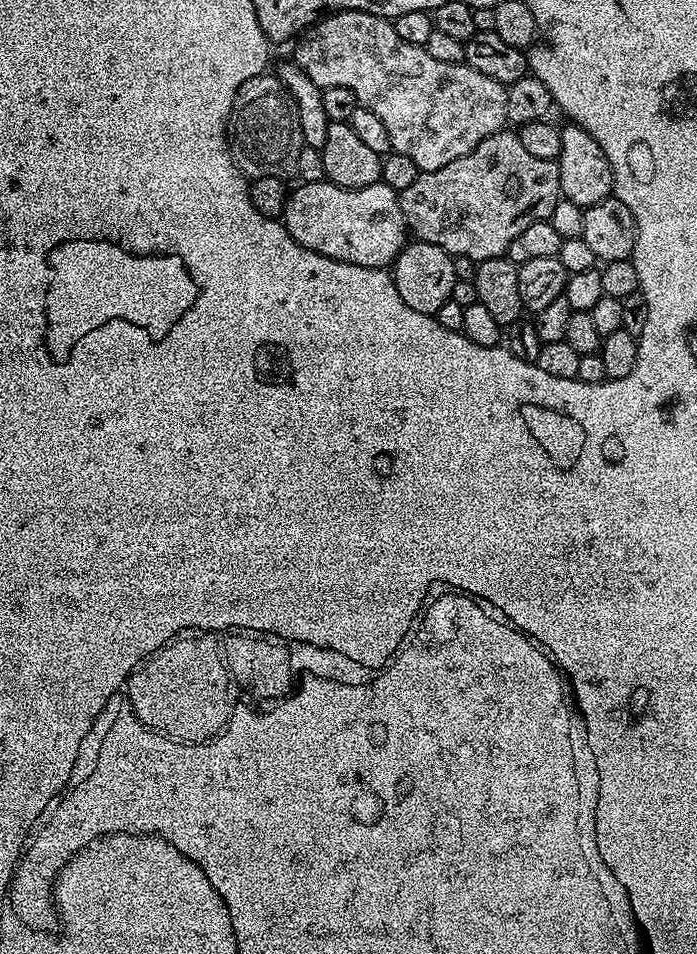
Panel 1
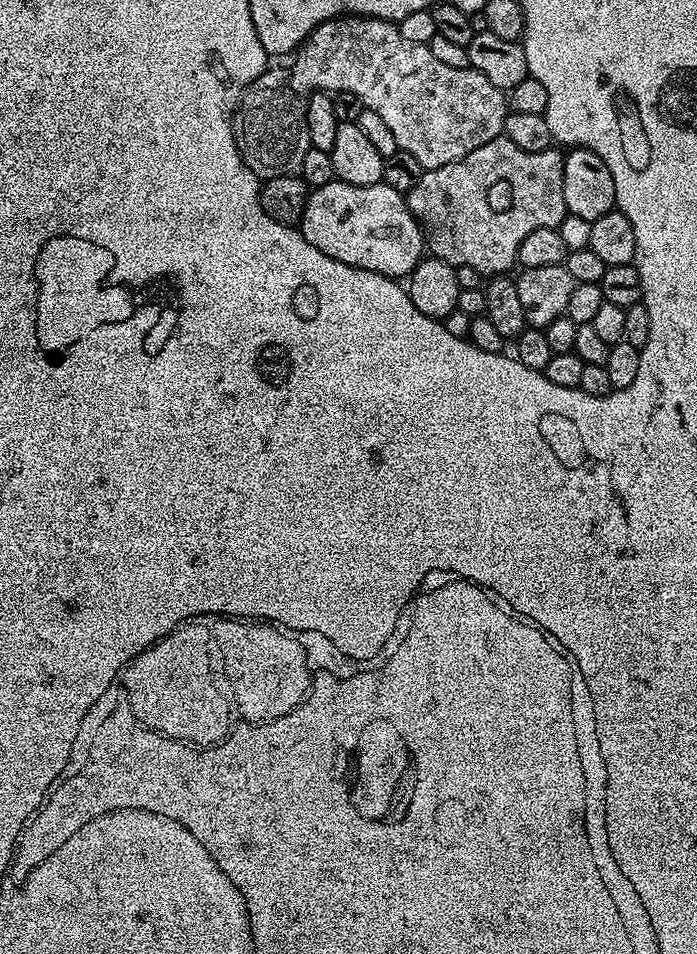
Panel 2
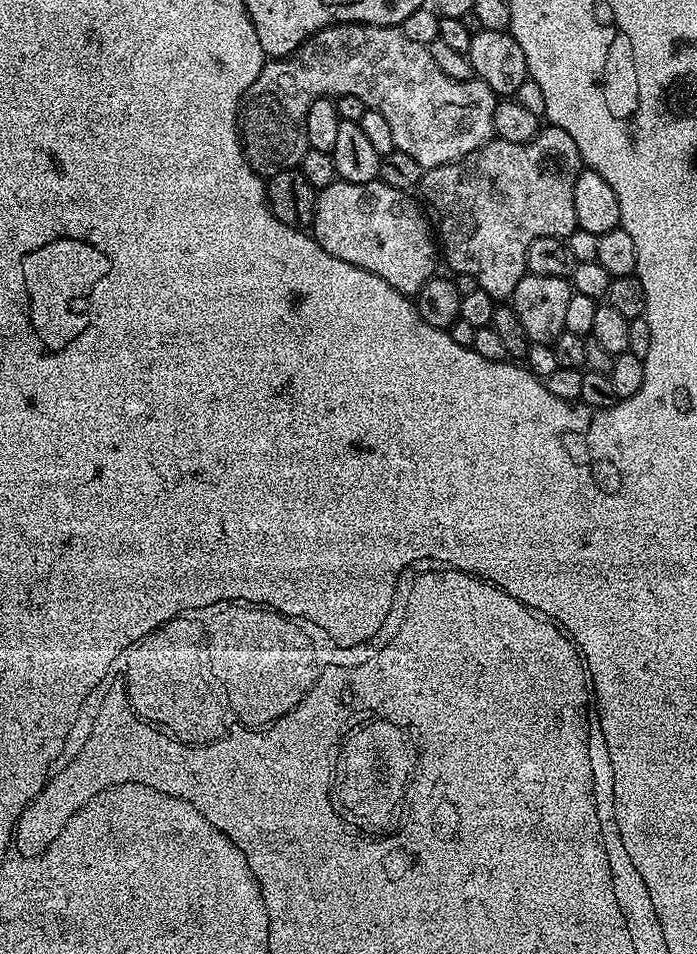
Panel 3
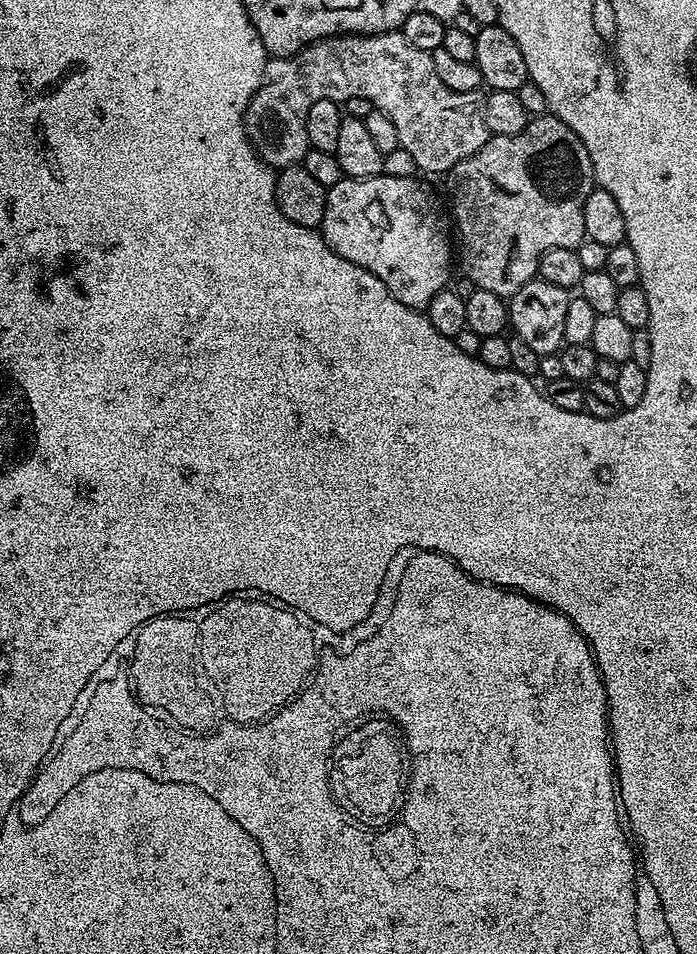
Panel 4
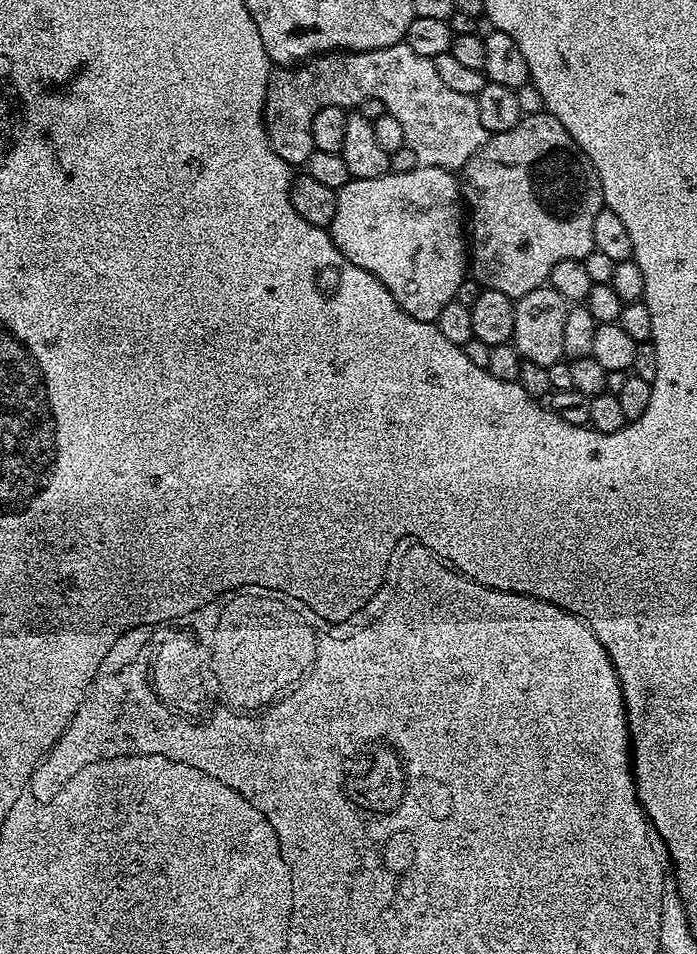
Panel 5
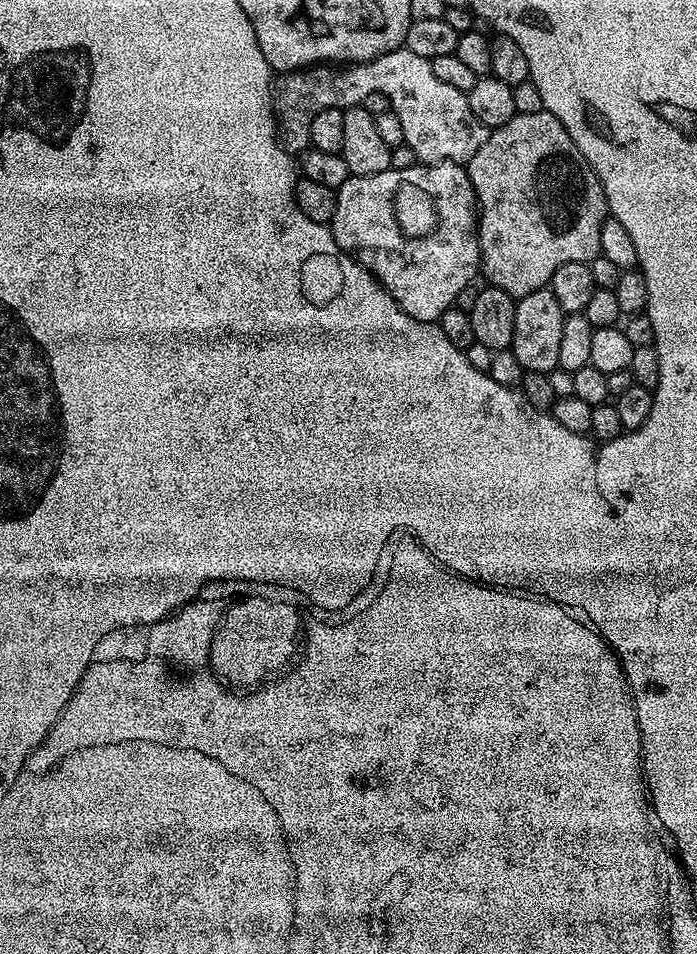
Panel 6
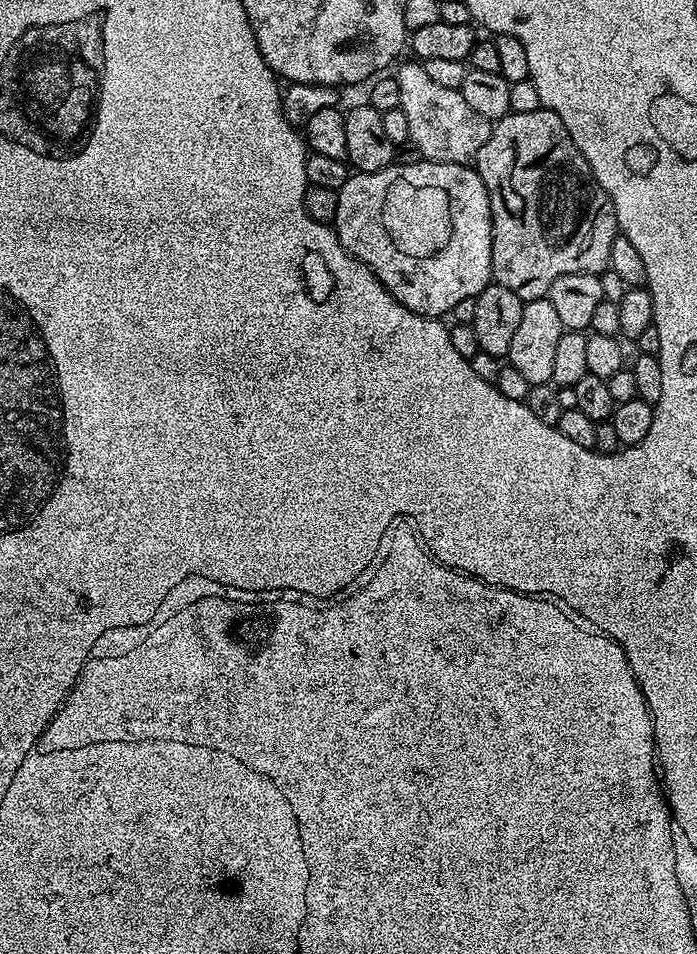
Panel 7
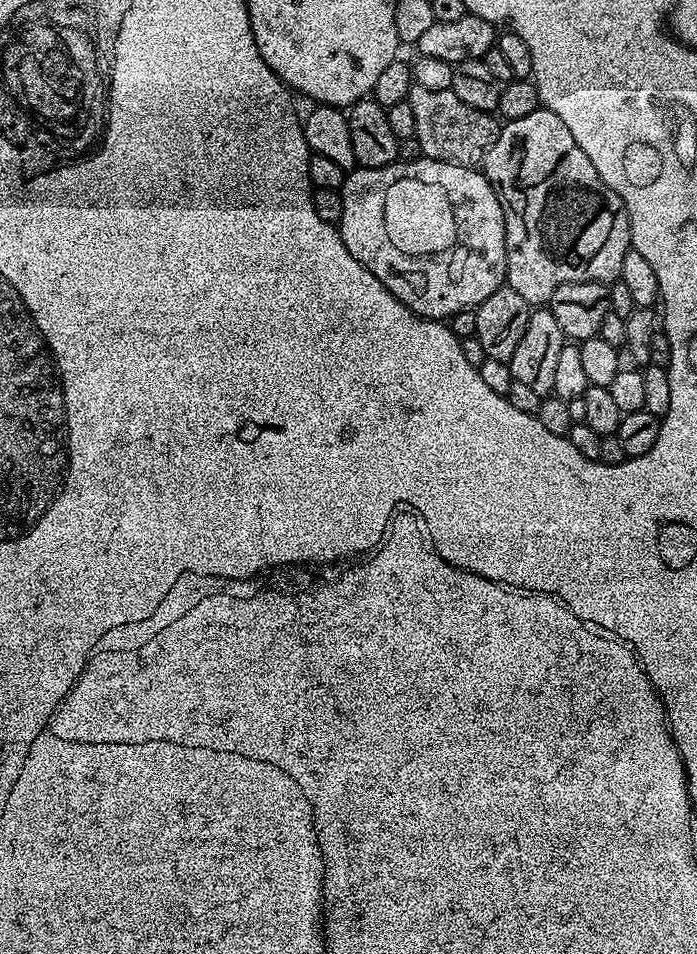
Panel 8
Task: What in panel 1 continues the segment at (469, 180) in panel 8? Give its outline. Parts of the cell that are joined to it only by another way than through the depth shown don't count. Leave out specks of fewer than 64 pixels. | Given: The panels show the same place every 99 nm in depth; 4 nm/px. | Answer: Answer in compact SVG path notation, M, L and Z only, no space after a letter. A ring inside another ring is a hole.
M327 179L313 184L301 183L299 187L293 187L289 191L282 217L284 229L288 231L290 238L294 238L294 242L326 258L350 262L363 268L387 269L395 264L406 243L406 225L400 209L400 197L394 189L383 183L371 184L365 188L339 188L336 184L328 183Z

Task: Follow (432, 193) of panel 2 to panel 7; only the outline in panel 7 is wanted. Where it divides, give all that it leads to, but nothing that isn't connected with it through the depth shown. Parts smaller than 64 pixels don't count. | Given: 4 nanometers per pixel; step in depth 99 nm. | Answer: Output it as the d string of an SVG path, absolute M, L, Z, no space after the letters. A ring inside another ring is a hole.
M541 106L527 114L509 112L495 121L490 138L478 150L474 161L476 172L488 191L492 211L492 279L514 290L525 302L547 297L550 286L566 274L603 273L610 262L610 248L618 235L616 211L612 199L593 178L586 158L574 146L570 130L562 126L562 118Z

